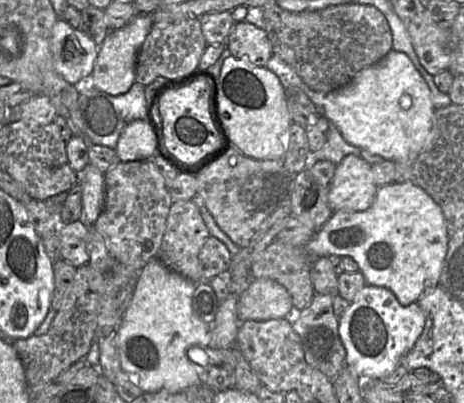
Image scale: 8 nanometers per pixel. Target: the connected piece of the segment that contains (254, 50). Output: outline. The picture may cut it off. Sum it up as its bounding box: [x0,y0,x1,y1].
[226,22,274,67]

